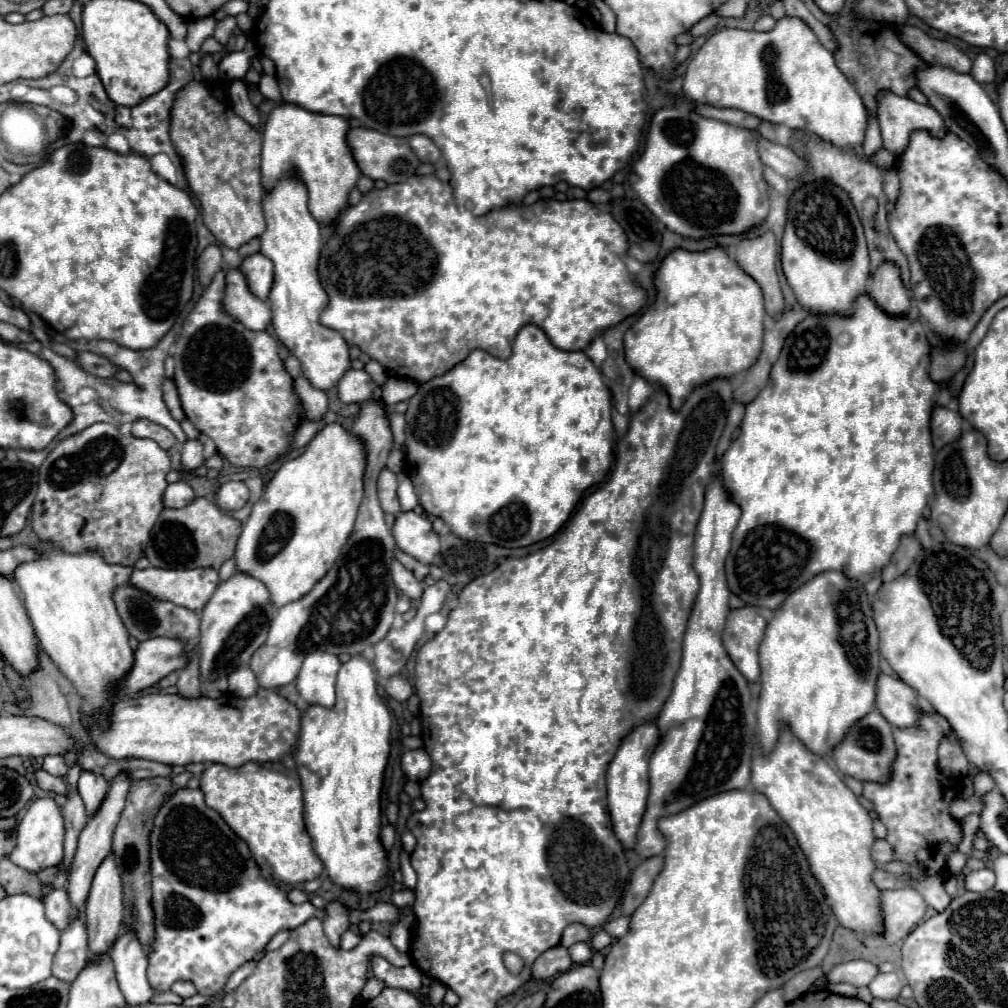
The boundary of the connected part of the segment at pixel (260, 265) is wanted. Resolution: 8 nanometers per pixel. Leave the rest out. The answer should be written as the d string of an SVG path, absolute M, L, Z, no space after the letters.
M262 253L250 255L242 261L242 273L248 281L250 291L258 297L258 299L268 299L270 289L272 289L272 261L266 259Z

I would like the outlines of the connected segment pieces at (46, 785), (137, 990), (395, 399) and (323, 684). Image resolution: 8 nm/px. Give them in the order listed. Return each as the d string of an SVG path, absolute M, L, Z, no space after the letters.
M38 769L36 771L36 779L38 779L38 787L40 789L54 791L54 793L60 793L60 795L68 795L68 785L60 777L52 777L44 769Z
M124 933L112 945L112 963L116 967L116 981L118 987L130 1007L148 1005L156 991L150 987L146 969L148 959L134 937L134 933Z
M390 377L384 385L382 385L382 399L388 407L400 403L400 401L408 401L414 393L418 391L418 385L412 379L400 379L400 377Z
M314 651L302 663L296 677L296 689L306 705L332 707L336 703L336 671L340 669L340 659L324 651Z

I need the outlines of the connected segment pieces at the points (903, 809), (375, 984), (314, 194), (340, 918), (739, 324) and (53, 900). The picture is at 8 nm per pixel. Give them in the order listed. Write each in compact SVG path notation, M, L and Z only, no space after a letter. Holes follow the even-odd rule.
M922 711L920 717L912 727L892 729L892 735L896 739L896 759L892 763L892 779L888 783L864 783L862 795L872 801L874 811L878 813L878 819L886 825L888 835L886 841L894 849L894 861L904 863L908 867L916 867L920 873L924 873L920 879L902 873L902 881L908 887L916 887L928 907L936 911L944 911L952 897L946 893L944 883L946 877L952 877L954 873L948 871L950 855L958 851L958 845L964 837L962 825L958 819L950 815L950 801L958 795L958 789L952 789L952 783L948 785L946 775L940 773L938 767L938 745L944 737L952 733L950 723L938 715L938 713L926 713ZM942 777L942 787L940 787ZM924 835L932 835L930 839ZM930 851L932 857L930 857Z
M370 977L368 981L366 981L366 985L364 985L364 989L362 989L362 999L374 999L376 995L380 995L380 991L384 989L384 985L382 985L382 981L378 981L376 977Z
M294 103L274 107L264 123L262 135L262 185L270 189L282 175L294 171L308 187L308 209L322 221L332 223L348 203L348 193L360 177L360 169L348 147L348 119L306 111Z
M328 903L326 905L326 917L324 917L324 933L330 941L332 947L340 949L340 937L344 931L348 931L350 921L348 921L348 907L340 903Z
M720 245L706 251L672 249L660 261L652 281L656 287L654 303L624 335L626 361L646 381L664 389L670 397L670 407L676 411L696 385L702 385L714 377L732 377L754 365L762 349L766 317L764 299L760 295L760 287L756 287L756 283L752 283L752 279L740 271L740 267L736 267L736 261Z
M50 889L50 893L44 895L44 905L46 905L46 915L48 919L58 927L64 929L68 927L68 911L70 911L70 903L68 903L68 895L64 889Z

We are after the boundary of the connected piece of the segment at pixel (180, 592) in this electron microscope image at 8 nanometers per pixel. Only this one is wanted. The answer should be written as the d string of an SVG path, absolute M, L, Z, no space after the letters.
M148 567L148 569L134 569L130 583L150 595L154 595L156 599L166 599L172 601L176 605L194 609L194 611L202 611L204 605L208 603L208 599L212 597L216 585L220 583L218 577L218 569L214 567L196 567L196 569L158 569L158 567Z

